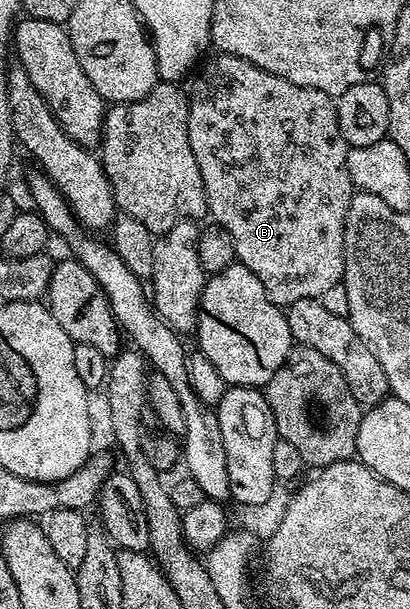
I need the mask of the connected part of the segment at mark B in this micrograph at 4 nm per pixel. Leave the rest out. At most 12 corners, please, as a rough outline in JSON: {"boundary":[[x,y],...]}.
{"boundary":[[229,53],[188,138],[275,305],[344,279],[336,101]]}

